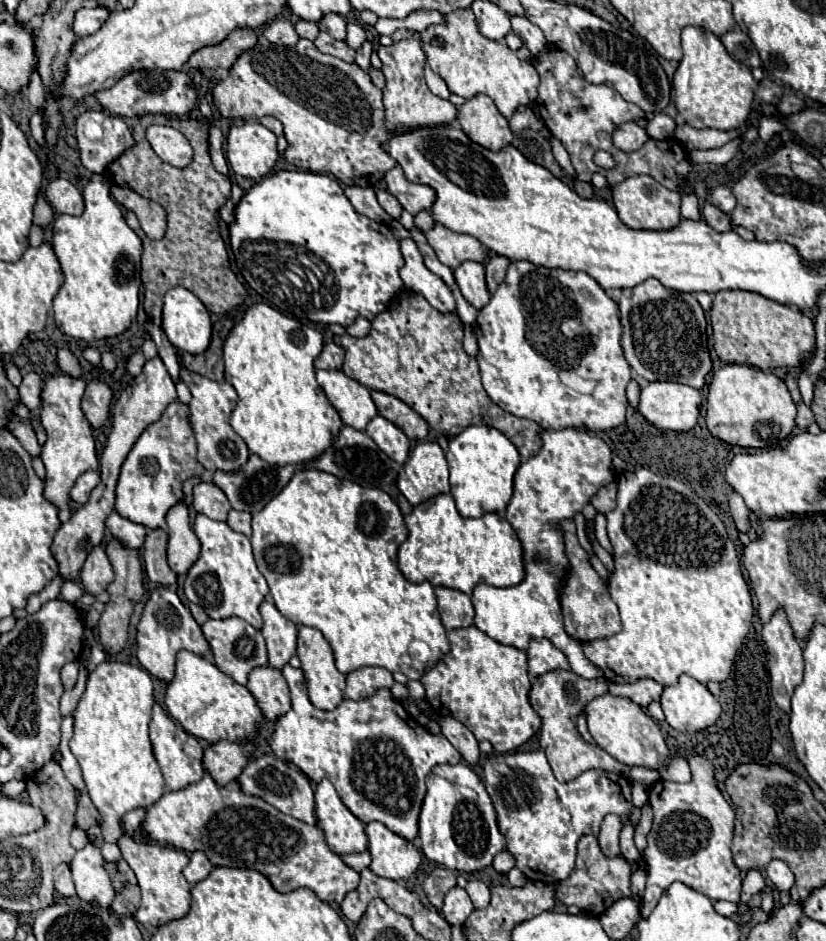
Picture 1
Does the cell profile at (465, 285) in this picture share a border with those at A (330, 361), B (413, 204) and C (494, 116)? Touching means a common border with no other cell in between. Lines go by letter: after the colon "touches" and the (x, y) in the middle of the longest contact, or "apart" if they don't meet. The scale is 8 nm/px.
A: apart
B: apart
C: apart

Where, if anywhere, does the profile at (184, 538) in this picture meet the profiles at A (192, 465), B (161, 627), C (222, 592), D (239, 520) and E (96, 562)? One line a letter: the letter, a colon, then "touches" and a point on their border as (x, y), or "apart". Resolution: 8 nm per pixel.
A: touches (168, 510)
B: apart
C: touches (199, 543)
D: apart
E: apart

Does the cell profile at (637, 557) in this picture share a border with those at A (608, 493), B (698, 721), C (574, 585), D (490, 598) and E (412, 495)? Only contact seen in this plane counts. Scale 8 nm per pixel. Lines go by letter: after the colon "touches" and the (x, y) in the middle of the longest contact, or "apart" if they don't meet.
A: touches (615, 498)
B: touches (690, 676)
C: touches (619, 618)
D: touches (591, 662)
E: apart

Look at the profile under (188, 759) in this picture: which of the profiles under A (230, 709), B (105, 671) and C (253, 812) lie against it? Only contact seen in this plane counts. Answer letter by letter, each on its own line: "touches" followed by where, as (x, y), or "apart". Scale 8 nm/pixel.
A: touches (180, 724)
B: touches (152, 749)
C: touches (188, 785)

